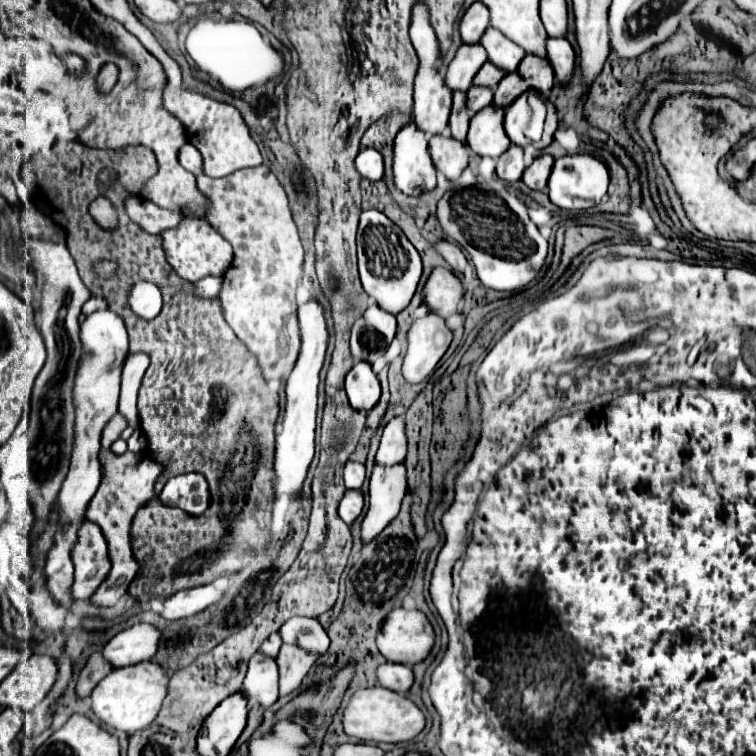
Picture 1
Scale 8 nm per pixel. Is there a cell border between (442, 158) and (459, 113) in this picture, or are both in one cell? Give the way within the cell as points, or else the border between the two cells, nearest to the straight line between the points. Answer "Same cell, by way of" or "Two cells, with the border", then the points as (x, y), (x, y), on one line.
Two cells, with the border (451, 137), (452, 139), (460, 140), (460, 143), (466, 143)

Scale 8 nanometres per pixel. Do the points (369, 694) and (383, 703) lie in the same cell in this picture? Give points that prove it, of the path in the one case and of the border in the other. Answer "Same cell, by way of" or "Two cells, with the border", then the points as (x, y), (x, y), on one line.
Same cell, by way of (376, 701)

